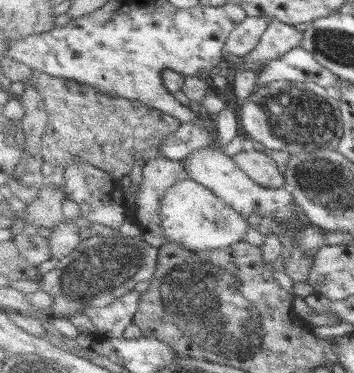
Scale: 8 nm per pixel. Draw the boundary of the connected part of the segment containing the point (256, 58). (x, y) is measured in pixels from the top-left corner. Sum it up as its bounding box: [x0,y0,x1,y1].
[237,17,303,75]

